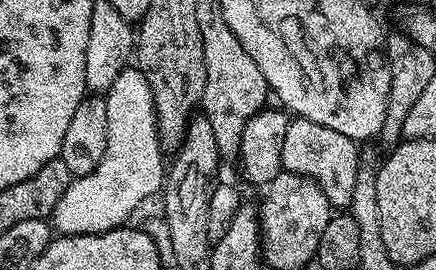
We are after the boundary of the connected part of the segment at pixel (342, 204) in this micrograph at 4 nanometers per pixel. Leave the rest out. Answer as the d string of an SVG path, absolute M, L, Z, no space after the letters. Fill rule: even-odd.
M295 118L288 123L281 158L286 171L315 180L325 198L329 198L332 209L350 209L361 161L361 148L356 141L337 134L337 130L329 130L329 126Z

